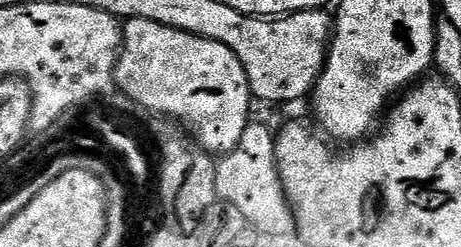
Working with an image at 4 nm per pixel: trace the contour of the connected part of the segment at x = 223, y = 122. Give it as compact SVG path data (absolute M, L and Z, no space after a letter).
M130 20L123 25L114 84L119 91L125 92L142 106L163 113L183 125L188 132L192 131L196 144L211 154L223 154L238 146L242 140L242 130L246 130L250 121L248 111L254 105L252 89L248 87L242 62L238 62L236 55L225 44L149 20Z

